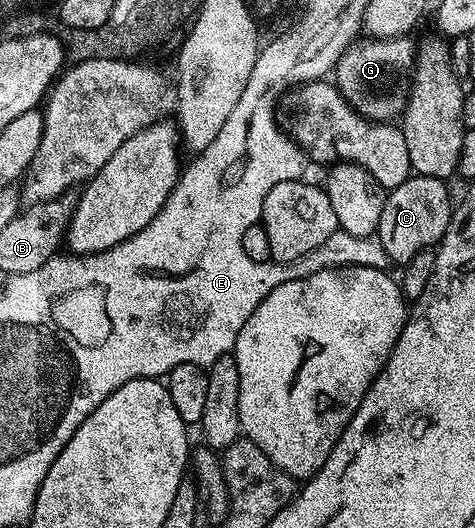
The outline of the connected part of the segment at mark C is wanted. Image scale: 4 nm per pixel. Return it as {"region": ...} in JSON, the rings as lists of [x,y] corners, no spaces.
{"region":[[[411,174],[410,178],[404,181],[404,185],[389,188],[384,201],[384,213],[380,213],[380,225],[376,237],[384,245],[384,253],[388,253],[391,264],[408,264],[412,261],[412,257],[416,257],[416,253],[437,248],[438,244],[442,242],[444,233],[450,224],[452,210],[452,199],[450,203],[450,191],[446,186],[448,186],[447,180]]]}

